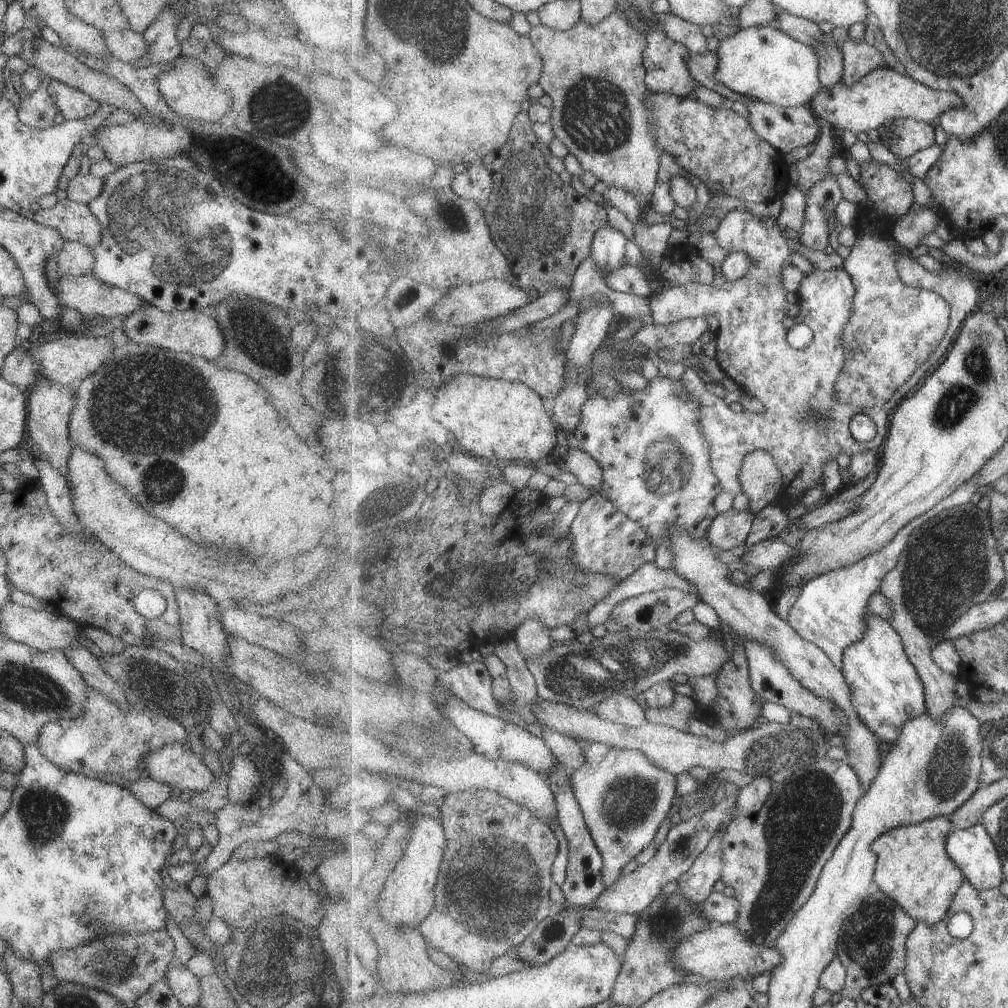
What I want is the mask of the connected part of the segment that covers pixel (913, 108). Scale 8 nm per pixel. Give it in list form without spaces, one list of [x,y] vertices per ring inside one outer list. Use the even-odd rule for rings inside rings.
[[[889,66],[872,70],[851,86],[845,86],[843,82],[829,88],[822,86],[810,103],[819,119],[826,120],[834,127],[843,128],[844,131],[853,131],[860,137],[897,118],[915,118],[915,120],[935,125],[947,108],[951,108],[951,106],[957,108],[963,104],[966,102],[961,98],[961,94],[933,90],[930,86],[917,82],[911,76],[903,76],[903,74],[895,72]]]

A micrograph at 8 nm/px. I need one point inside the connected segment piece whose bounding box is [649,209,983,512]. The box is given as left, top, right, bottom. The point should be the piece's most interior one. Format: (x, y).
(803, 426)

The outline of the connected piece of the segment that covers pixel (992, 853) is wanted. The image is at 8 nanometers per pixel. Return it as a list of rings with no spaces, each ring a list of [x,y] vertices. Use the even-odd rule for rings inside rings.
[[[983,823],[963,830],[954,829],[947,838],[947,852],[977,890],[999,888],[999,885],[1006,880],[1002,856],[999,854],[995,841],[991,838],[987,827]]]

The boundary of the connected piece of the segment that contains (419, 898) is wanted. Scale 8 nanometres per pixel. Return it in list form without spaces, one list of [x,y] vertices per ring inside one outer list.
[[[418,814],[413,819],[413,824],[407,830],[407,836],[404,842],[400,845],[403,848],[403,855],[397,862],[391,876],[385,878],[383,887],[379,889],[380,897],[379,904],[381,904],[381,914],[385,912],[387,918],[391,918],[393,922],[403,926],[418,926],[423,924],[429,918],[436,905],[436,889],[438,886],[439,874],[445,852],[448,848],[448,836],[444,826],[439,823],[437,818],[432,815]]]

